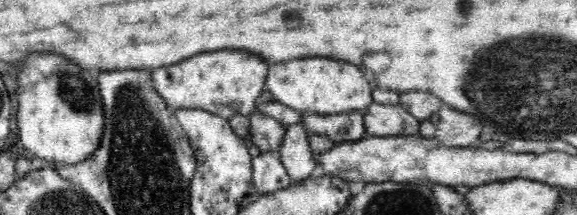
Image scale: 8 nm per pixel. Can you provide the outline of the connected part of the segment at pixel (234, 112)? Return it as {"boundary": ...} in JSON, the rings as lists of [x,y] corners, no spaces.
{"boundary":[[[217,50],[197,54],[195,58],[187,58],[187,62],[179,62],[175,66],[153,70],[151,76],[155,92],[163,98],[173,116],[181,110],[203,110],[223,120],[231,120],[235,116],[251,118],[251,114],[257,112],[257,100],[267,88],[267,68],[269,66],[255,54],[243,54],[241,50]]]}

